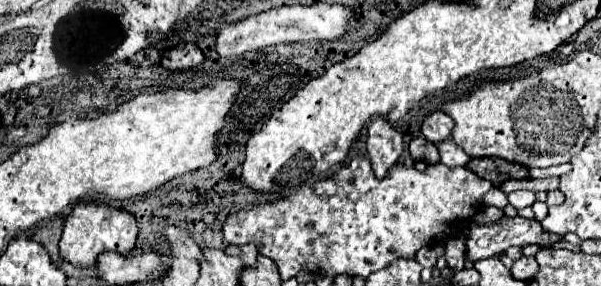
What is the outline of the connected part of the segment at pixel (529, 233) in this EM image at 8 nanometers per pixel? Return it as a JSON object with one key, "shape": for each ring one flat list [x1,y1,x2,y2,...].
{"shape":[[520,216,502,218,496,224,470,224,466,230,466,250,472,260,482,260,496,256,498,252,510,246,526,246,526,244,542,244,550,246,562,240,560,236,552,236,540,228,540,222,526,220]]}

